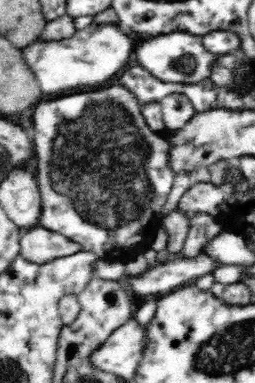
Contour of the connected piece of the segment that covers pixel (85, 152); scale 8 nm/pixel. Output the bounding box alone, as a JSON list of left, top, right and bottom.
[28,85,174,259]

